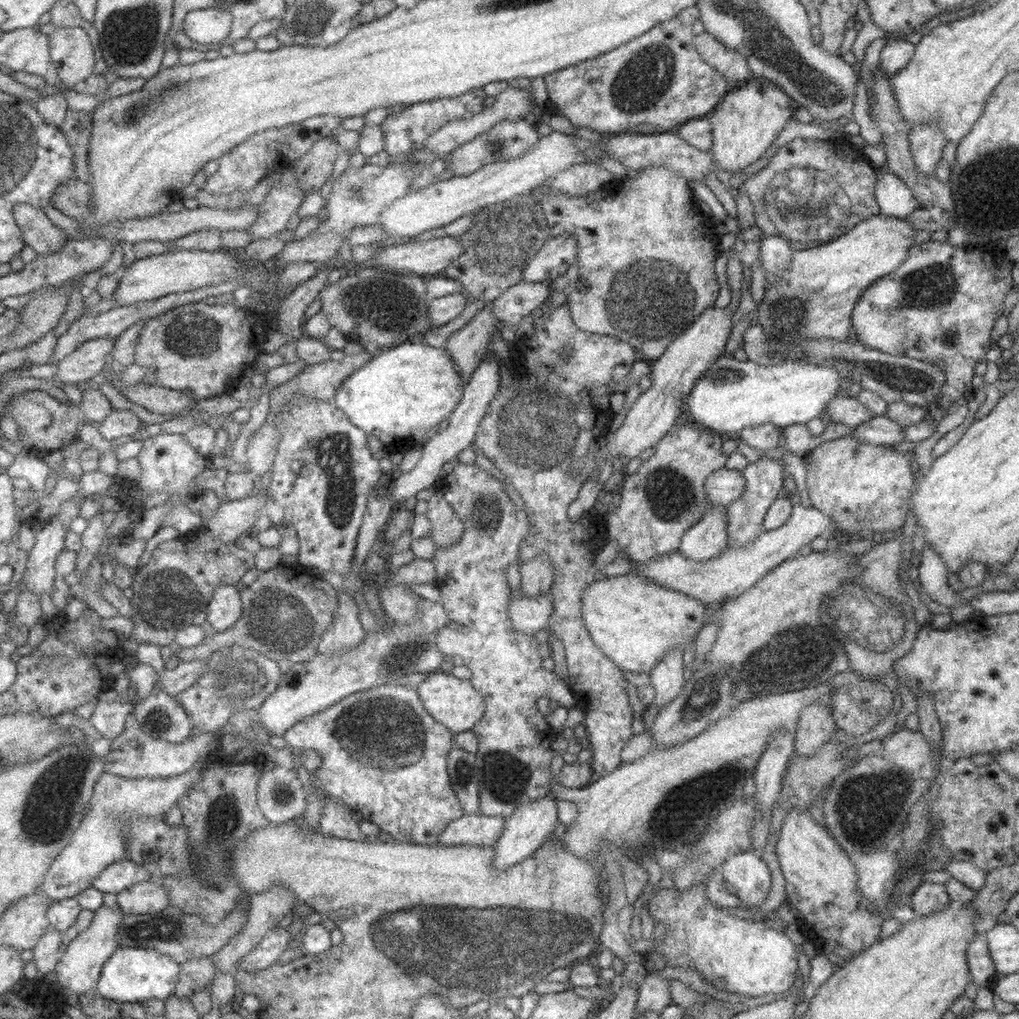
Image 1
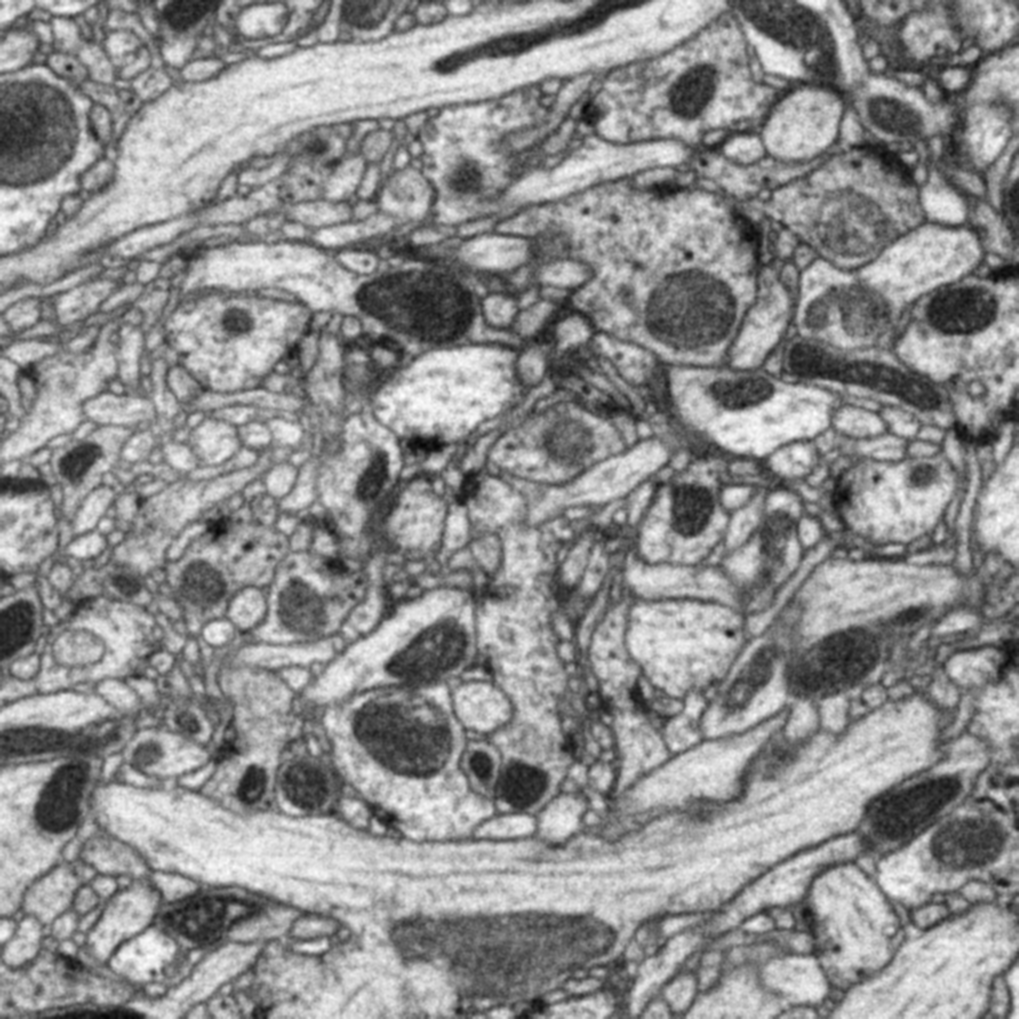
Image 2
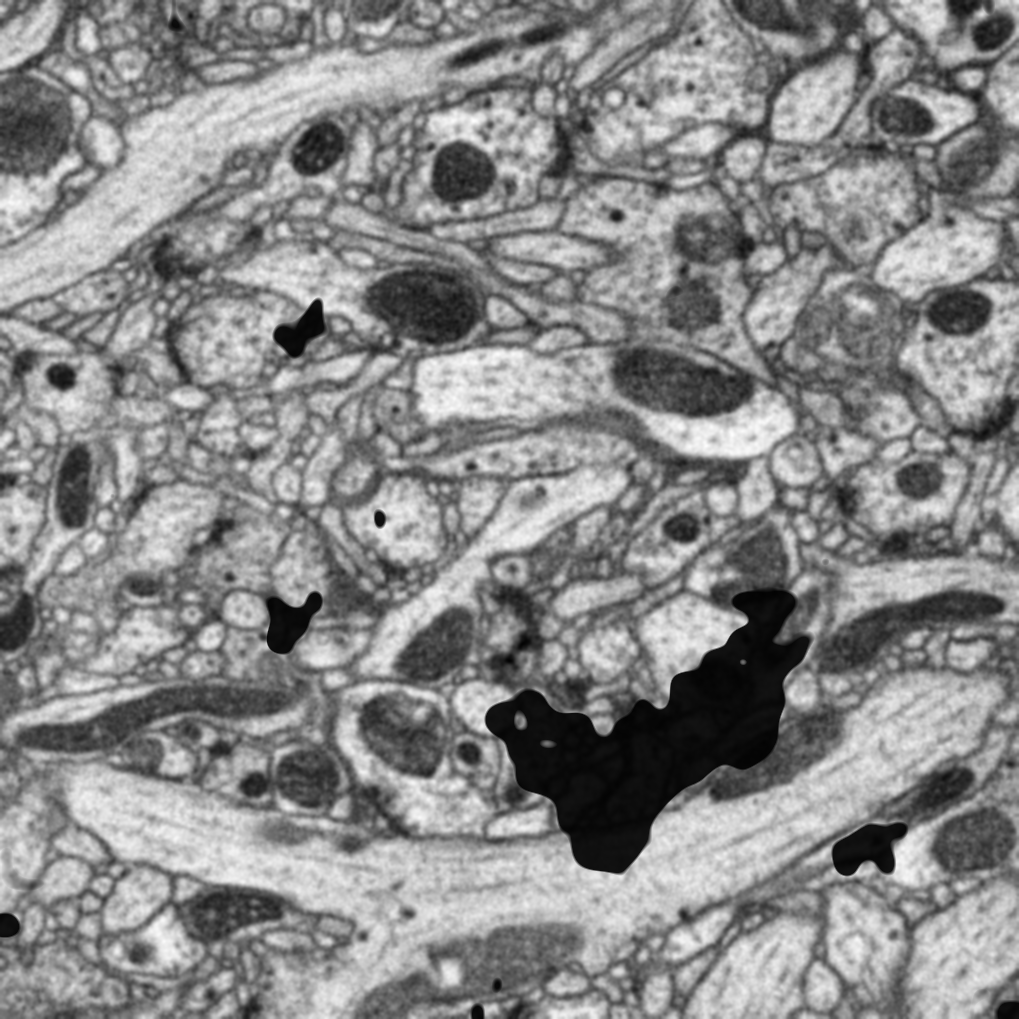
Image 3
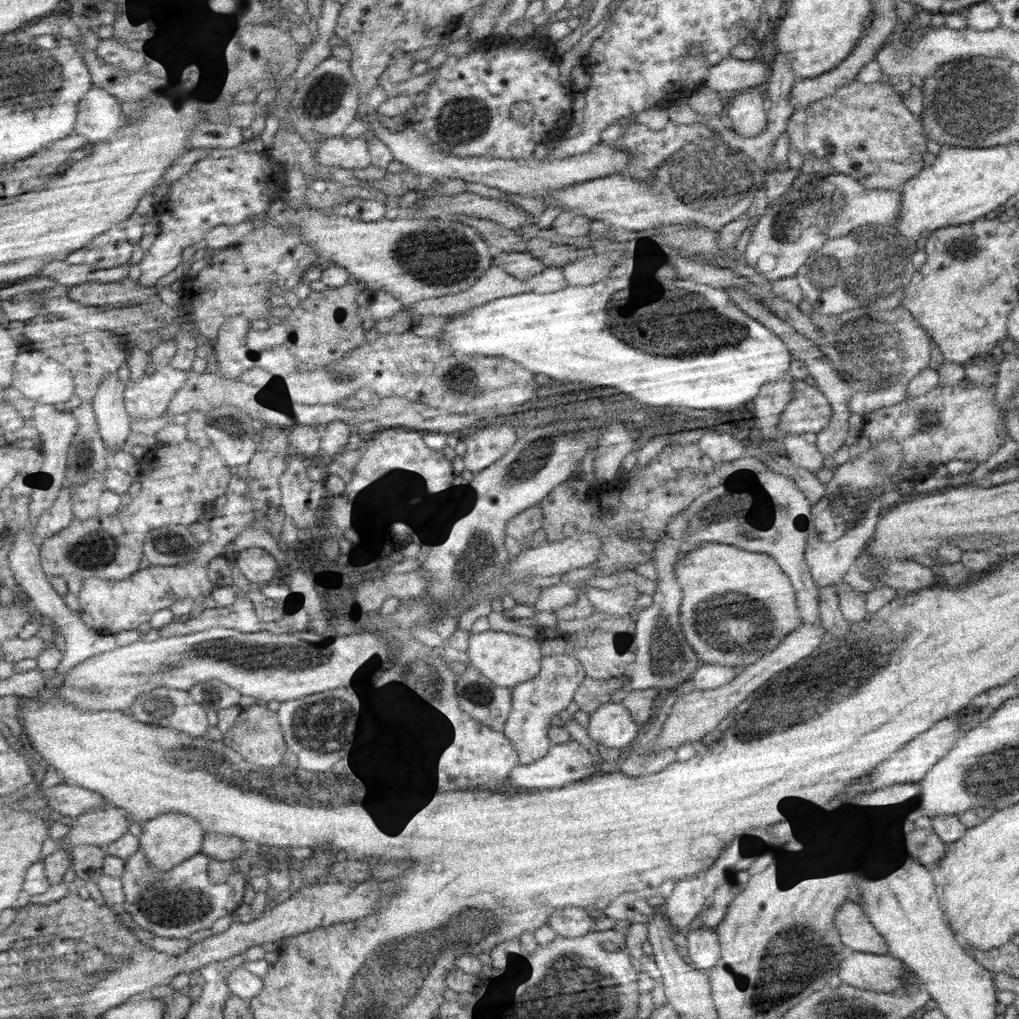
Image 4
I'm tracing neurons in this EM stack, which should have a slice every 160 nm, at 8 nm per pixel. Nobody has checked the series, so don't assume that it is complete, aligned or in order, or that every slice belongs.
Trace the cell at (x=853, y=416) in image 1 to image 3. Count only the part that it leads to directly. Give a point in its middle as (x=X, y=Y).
(x=827, y=409)

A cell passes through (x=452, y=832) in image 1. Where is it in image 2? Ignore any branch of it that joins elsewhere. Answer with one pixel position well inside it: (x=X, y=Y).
(x=508, y=826)

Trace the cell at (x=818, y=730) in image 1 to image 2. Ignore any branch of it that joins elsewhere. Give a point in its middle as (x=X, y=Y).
(x=833, y=708)

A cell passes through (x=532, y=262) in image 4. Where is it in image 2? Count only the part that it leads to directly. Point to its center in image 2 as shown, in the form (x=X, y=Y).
(x=500, y=311)

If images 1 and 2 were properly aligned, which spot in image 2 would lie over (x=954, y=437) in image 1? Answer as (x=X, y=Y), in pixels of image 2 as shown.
(x=989, y=460)

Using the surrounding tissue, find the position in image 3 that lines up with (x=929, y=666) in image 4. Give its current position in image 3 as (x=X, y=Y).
(x=912, y=728)

